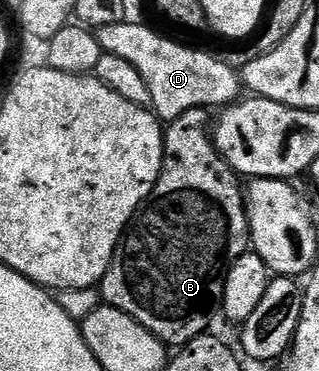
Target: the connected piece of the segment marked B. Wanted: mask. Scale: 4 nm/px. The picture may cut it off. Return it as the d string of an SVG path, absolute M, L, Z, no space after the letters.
M197 107L196 109L188 109L188 113L169 120L162 141L162 176L156 181L156 185L145 203L138 208L138 214L130 220L129 228L120 244L120 253L115 254L114 260L110 262L110 267L107 269L106 275L100 284L101 298L109 306L128 313L128 317L132 317L140 325L144 325L144 329L151 331L160 342L174 349L185 347L197 335L203 334L209 328L206 326L209 325L210 318L213 317L214 311L216 315L216 312L222 305L222 294L224 293L224 285L226 284L227 271L229 271L230 267L241 255L246 254L250 247L248 204L244 198L244 191L240 183L238 187L238 182L240 182L239 176L227 165L226 160L218 154L218 151L214 147L211 131L212 115L211 119L210 115L211 112L207 108Z

